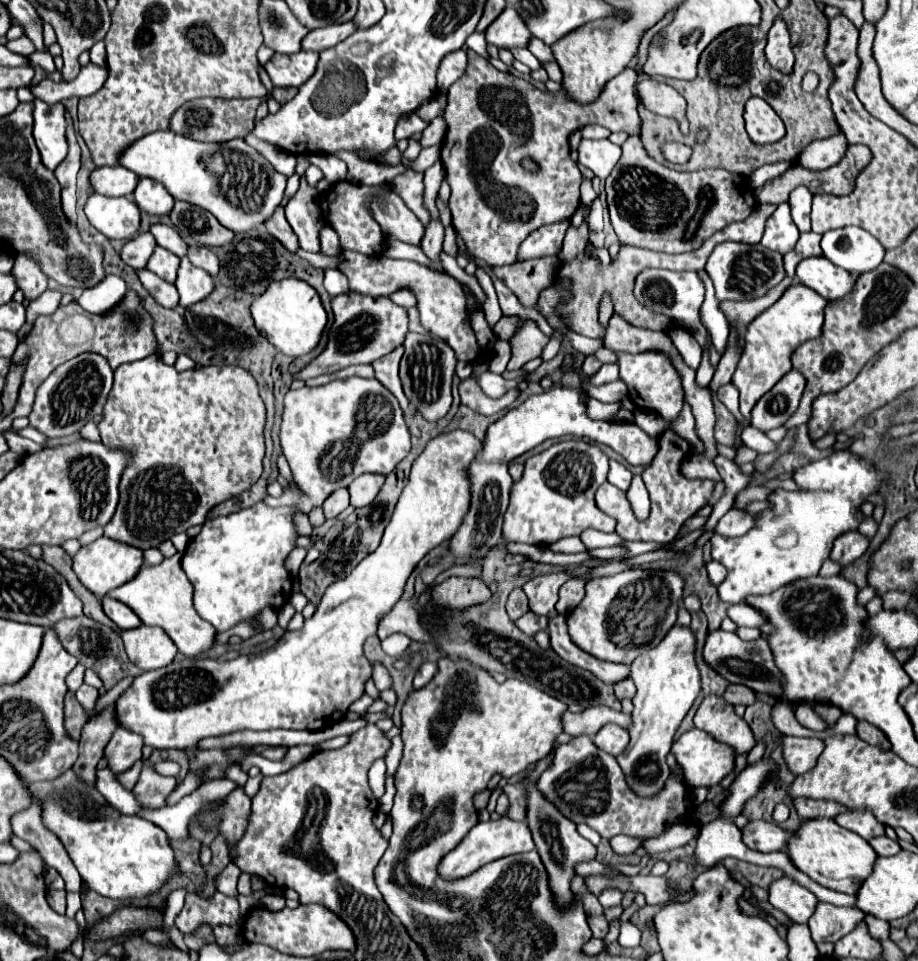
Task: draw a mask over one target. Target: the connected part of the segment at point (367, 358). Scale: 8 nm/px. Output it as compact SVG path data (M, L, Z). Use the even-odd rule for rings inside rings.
M346 292L332 298L332 312L334 312L334 324L328 334L326 350L314 362L310 362L302 372L298 372L296 378L308 380L320 374L338 372L352 364L372 364L376 358L400 346L408 332L406 308L394 304L386 296L372 298L372 296L364 296L356 292Z

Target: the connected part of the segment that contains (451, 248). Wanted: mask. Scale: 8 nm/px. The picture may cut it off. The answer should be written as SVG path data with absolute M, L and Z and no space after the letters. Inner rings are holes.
M446 228L446 238L444 238L444 252L450 256L458 256L458 246L456 246L456 236L452 232L452 228Z

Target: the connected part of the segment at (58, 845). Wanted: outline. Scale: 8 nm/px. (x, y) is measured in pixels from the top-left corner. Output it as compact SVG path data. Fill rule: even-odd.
M34 802L32 808L18 812L18 816L12 820L12 828L18 838L28 838L28 844L40 852L48 866L60 872L60 876L66 880L66 892L80 892L82 878L60 838L44 826L42 806L38 802Z

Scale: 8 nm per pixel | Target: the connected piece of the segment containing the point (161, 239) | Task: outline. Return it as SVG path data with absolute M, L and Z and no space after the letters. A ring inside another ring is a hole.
M154 224L150 228L150 232L154 234L158 246L170 250L172 254L176 254L178 258L184 258L188 254L188 244L180 238L180 234L176 232L176 228L166 226L166 224Z

